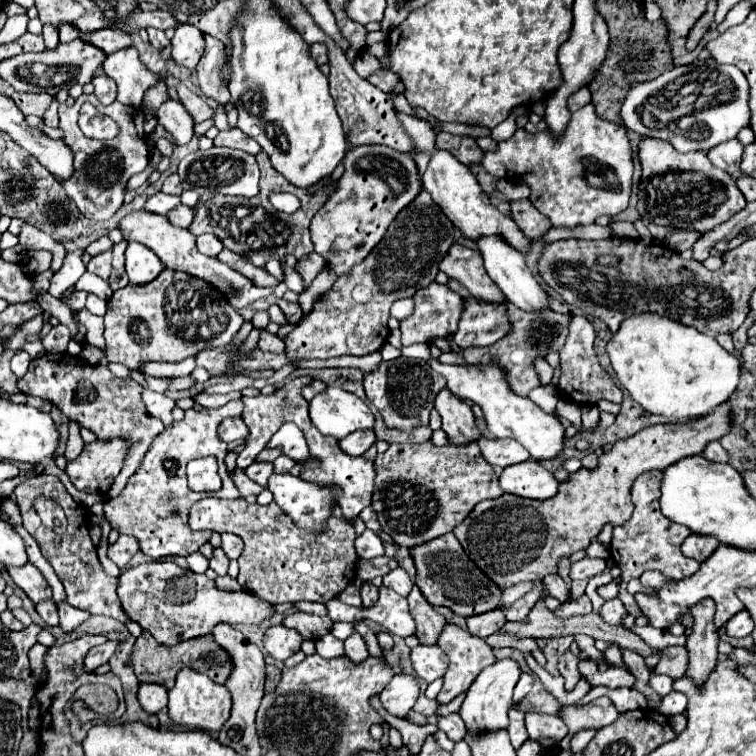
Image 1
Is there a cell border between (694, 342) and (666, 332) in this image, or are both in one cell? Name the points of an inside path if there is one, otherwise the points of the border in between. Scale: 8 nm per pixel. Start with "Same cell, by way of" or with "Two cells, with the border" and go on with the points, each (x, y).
Same cell, by way of (669, 343)

